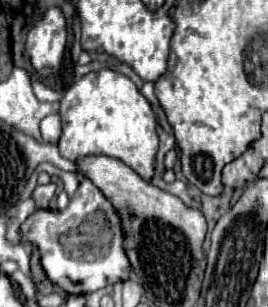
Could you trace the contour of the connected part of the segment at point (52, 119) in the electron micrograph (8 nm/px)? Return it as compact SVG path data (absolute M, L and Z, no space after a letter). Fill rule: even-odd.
M49 115L41 121L41 143L57 143L61 137L59 115Z

